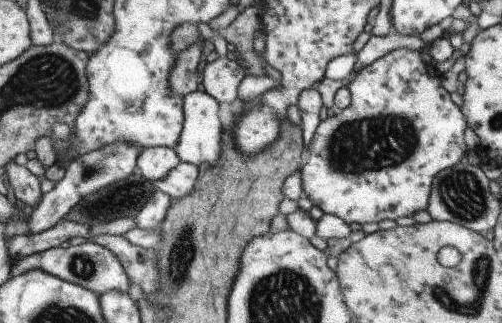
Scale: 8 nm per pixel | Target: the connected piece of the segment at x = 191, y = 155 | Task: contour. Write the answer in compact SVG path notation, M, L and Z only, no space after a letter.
M205 90L185 97L185 130L181 142L176 147L184 162L204 167L206 165L217 166L217 163L221 161L225 149L225 129L220 119L220 109L222 109L220 100Z

